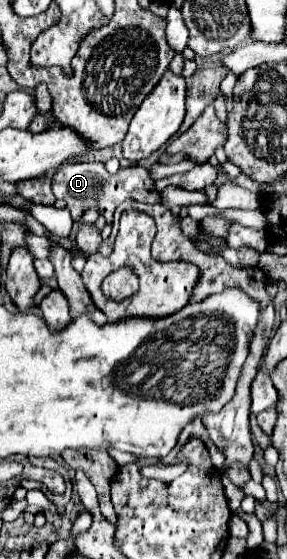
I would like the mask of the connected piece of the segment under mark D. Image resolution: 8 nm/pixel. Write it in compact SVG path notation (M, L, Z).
M65 163L57 169L53 175L53 195L57 199L63 199L67 203L67 209L71 211L73 221L77 221L91 205L97 205L97 211L101 217L105 217L107 225L113 221L113 211L117 209L119 203L125 199L143 199L143 185L145 185L145 203L155 205L161 201L159 191L155 189L155 181L149 175L149 169L145 167L125 167L119 169L115 175L111 175L103 163Z

